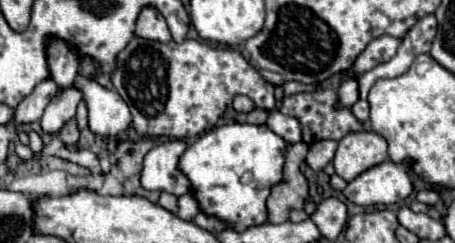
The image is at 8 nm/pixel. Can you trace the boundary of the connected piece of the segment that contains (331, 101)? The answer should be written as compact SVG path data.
M339 74L329 78L327 82L321 84L321 90L317 92L301 92L301 94L295 94L295 96L289 96L289 98L283 98L283 104L281 104L281 112L297 118L303 126L303 142L307 144L313 144L317 140L325 140L325 138L333 138L333 140L341 140L345 134L349 132L355 132L355 130L361 130L361 122L351 114L351 110L347 108L341 108L341 110L335 110L335 100L337 100L337 88L339 88Z

